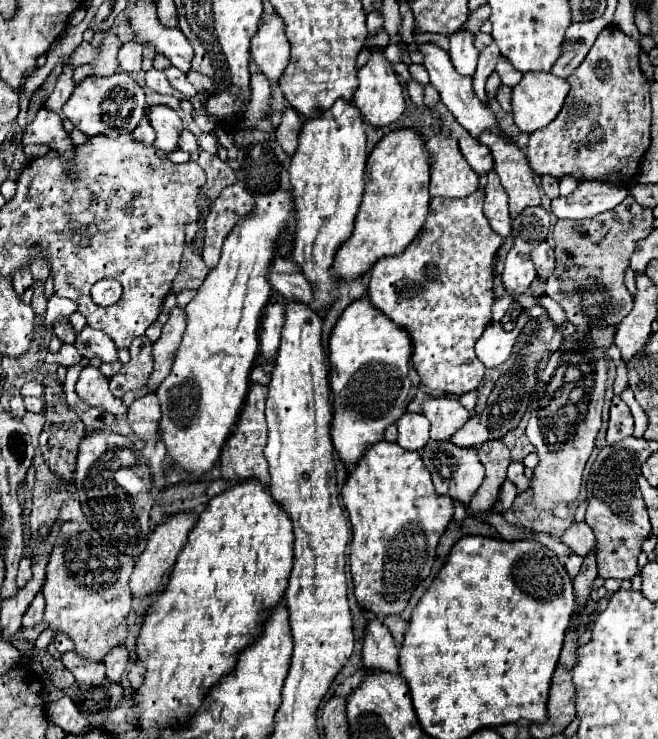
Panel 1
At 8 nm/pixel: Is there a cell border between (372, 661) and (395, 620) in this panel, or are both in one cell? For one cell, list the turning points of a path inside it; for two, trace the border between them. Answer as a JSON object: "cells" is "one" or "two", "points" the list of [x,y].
{"cells":"two","points":[[381,619],[381,622],[390,630],[390,633],[392,634],[392,637],[394,638],[394,641],[396,642],[396,645],[399,648]]}

